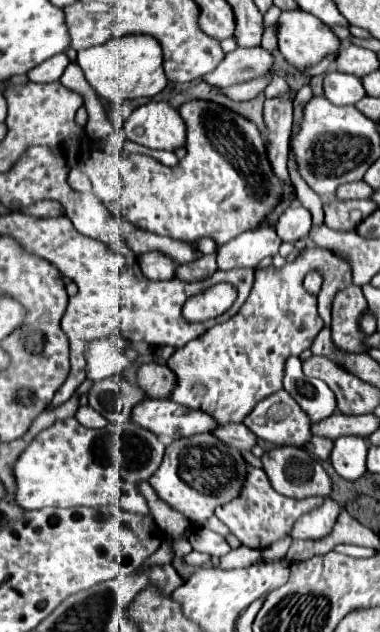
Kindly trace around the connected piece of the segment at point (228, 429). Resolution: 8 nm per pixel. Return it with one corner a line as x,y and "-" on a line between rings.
244,424
218,426
212,434
220,442
226,442
226,446
234,446
236,450
252,450
252,446
256,444
256,436
250,434
250,430

